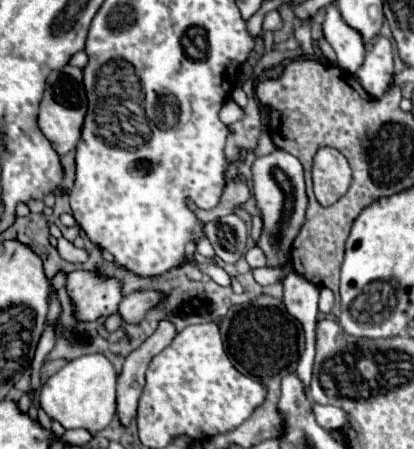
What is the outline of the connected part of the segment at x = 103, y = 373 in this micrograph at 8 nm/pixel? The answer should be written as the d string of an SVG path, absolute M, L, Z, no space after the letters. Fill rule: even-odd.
M84 355L78 359L68 361L58 373L48 377L48 381L40 387L38 397L40 407L58 423L64 425L64 429L88 429L90 433L98 433L100 429L108 427L116 413L116 371L114 365L104 355Z

